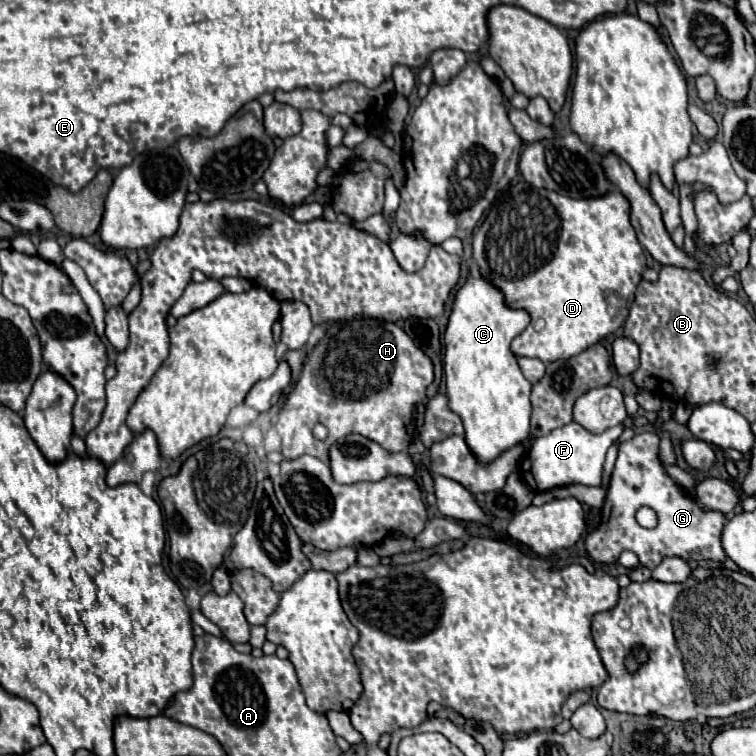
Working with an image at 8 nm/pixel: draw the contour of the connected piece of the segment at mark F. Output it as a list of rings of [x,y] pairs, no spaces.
[[[571,422],[567,426],[555,428],[549,434],[535,440],[529,454],[523,459],[523,481],[537,490],[545,492],[557,486],[569,484],[585,484],[585,486],[599,486],[603,474],[603,462],[607,448],[621,436],[625,426],[615,426],[605,430],[603,434],[591,434],[581,424]]]

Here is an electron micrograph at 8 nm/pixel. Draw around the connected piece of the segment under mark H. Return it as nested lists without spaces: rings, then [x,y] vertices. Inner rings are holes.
[[[353,318],[345,322],[335,322],[327,328],[323,340],[307,354],[301,376],[295,382],[291,394],[285,400],[283,410],[277,416],[275,428],[283,440],[281,454],[287,460],[295,460],[303,454],[311,454],[327,462],[329,446],[347,434],[361,434],[389,452],[405,452],[415,436],[413,428],[413,408],[425,398],[427,386],[433,382],[433,364],[421,348],[417,348],[411,338],[393,322],[373,320],[373,318]],[[315,424],[325,424],[329,430],[327,440],[317,440],[313,436]]]

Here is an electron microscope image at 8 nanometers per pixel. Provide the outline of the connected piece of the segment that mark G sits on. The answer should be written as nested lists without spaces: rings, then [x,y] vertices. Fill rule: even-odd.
[[[645,430],[623,442],[607,488],[603,504],[603,524],[585,536],[587,554],[601,564],[615,564],[623,550],[631,550],[639,556],[639,562],[653,570],[661,558],[679,556],[683,560],[715,560],[723,562],[725,552],[721,548],[721,530],[725,514],[717,510],[705,510],[691,494],[687,494],[663,468],[657,456],[659,434]],[[641,506],[655,510],[659,524],[653,530],[645,530],[635,522],[635,512]]]

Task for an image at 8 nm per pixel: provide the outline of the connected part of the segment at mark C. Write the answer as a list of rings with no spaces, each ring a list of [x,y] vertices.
[[[471,276],[459,290],[453,302],[453,310],[445,330],[445,386],[449,408],[463,420],[465,440],[471,454],[479,464],[489,464],[499,458],[505,450],[521,444],[529,438],[529,418],[531,418],[531,384],[521,374],[517,358],[511,354],[509,346],[515,336],[519,336],[529,326],[529,314],[525,310],[511,310],[503,302],[503,294],[481,276]]]

